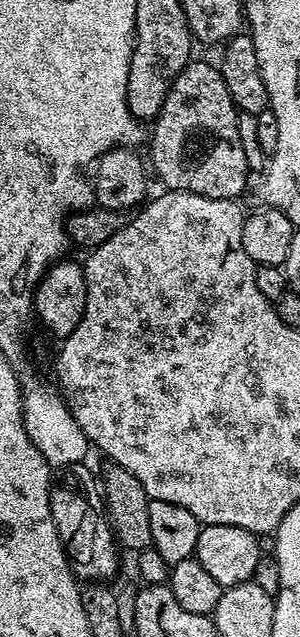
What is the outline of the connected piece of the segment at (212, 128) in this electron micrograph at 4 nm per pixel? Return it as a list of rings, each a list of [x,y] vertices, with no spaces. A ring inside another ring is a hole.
[[[189,62],[168,89],[163,107],[152,123],[154,132],[150,135],[149,162],[153,174],[155,171],[163,183],[161,186],[168,191],[200,193],[200,197],[237,200],[246,187],[246,175],[251,174],[246,163],[246,148],[241,144],[244,131],[238,125],[238,115],[238,106],[232,101],[232,93],[228,93],[228,85],[224,85],[221,70],[215,64],[213,67],[210,63]]]

